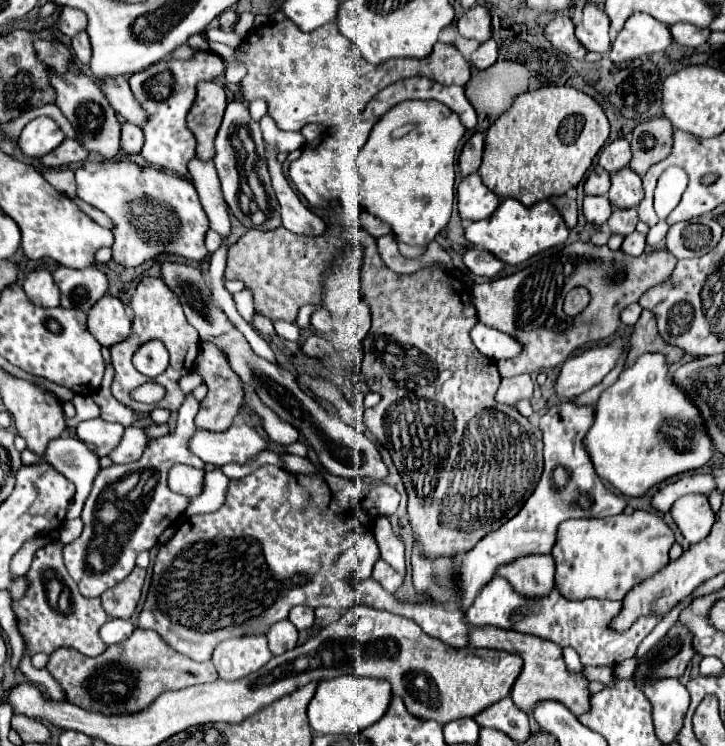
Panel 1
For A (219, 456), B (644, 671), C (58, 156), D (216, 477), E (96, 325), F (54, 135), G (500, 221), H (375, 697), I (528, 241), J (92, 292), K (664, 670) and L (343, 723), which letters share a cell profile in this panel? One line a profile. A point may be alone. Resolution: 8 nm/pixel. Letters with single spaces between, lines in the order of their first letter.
A
B K
C
D
E
F
G I
H L
J

